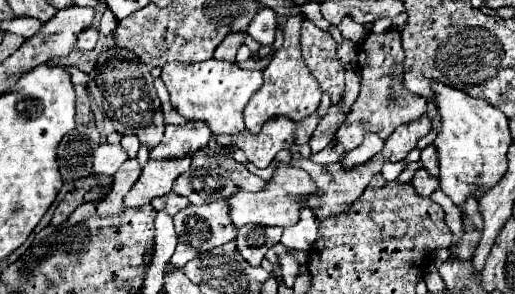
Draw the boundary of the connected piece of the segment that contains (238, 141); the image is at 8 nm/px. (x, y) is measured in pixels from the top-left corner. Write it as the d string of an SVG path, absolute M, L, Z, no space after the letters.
M271 118L261 128L259 134L251 134L249 130L245 130L239 136L233 136L231 146L243 150L247 162L255 164L257 168L267 168L279 150L289 150L293 146L293 130L295 130L295 122L293 120L289 120L289 118Z

